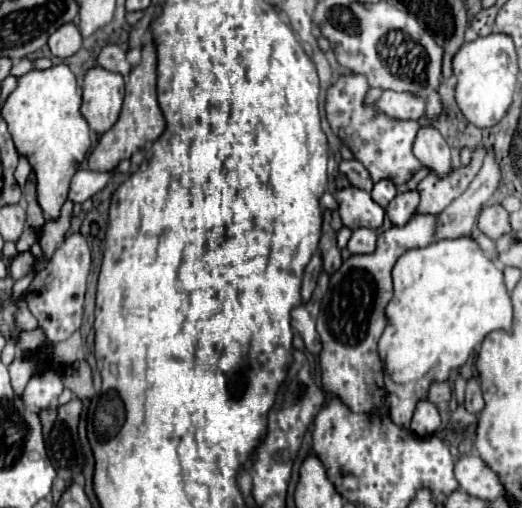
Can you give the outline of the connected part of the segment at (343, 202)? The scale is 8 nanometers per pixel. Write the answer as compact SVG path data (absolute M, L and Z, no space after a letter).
M346 187L338 191L336 201L338 201L338 213L342 217L342 223L350 229L358 229L358 227L378 229L384 221L384 209L372 201L370 193L358 187Z

